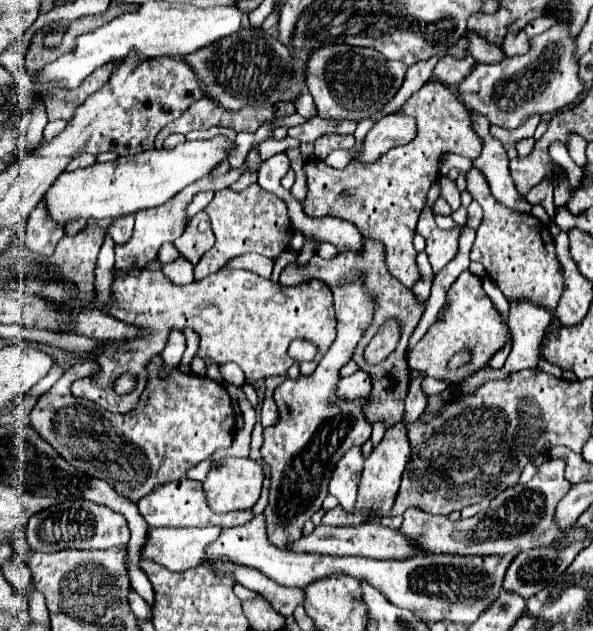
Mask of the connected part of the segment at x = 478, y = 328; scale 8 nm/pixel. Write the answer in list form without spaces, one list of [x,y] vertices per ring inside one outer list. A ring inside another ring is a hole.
[[[464,271],[452,283],[452,287],[448,291],[448,307],[442,309],[442,315],[438,317],[438,321],[428,329],[428,333],[422,337],[422,341],[410,353],[410,369],[420,369],[424,375],[448,381],[452,387],[456,387],[464,379],[472,377],[476,371],[486,369],[492,355],[506,345],[508,337],[510,337],[508,327],[502,323],[500,315],[496,313],[488,295],[484,293],[482,279],[472,275],[470,271]],[[464,347],[472,349],[472,353],[474,353],[472,363],[458,371],[448,371],[446,363],[450,361],[450,357],[454,353],[458,353]]]

